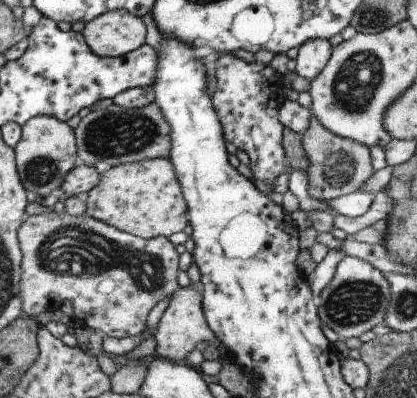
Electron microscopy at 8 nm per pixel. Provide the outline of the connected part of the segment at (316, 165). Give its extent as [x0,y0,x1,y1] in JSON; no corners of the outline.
[300,114,374,201]

